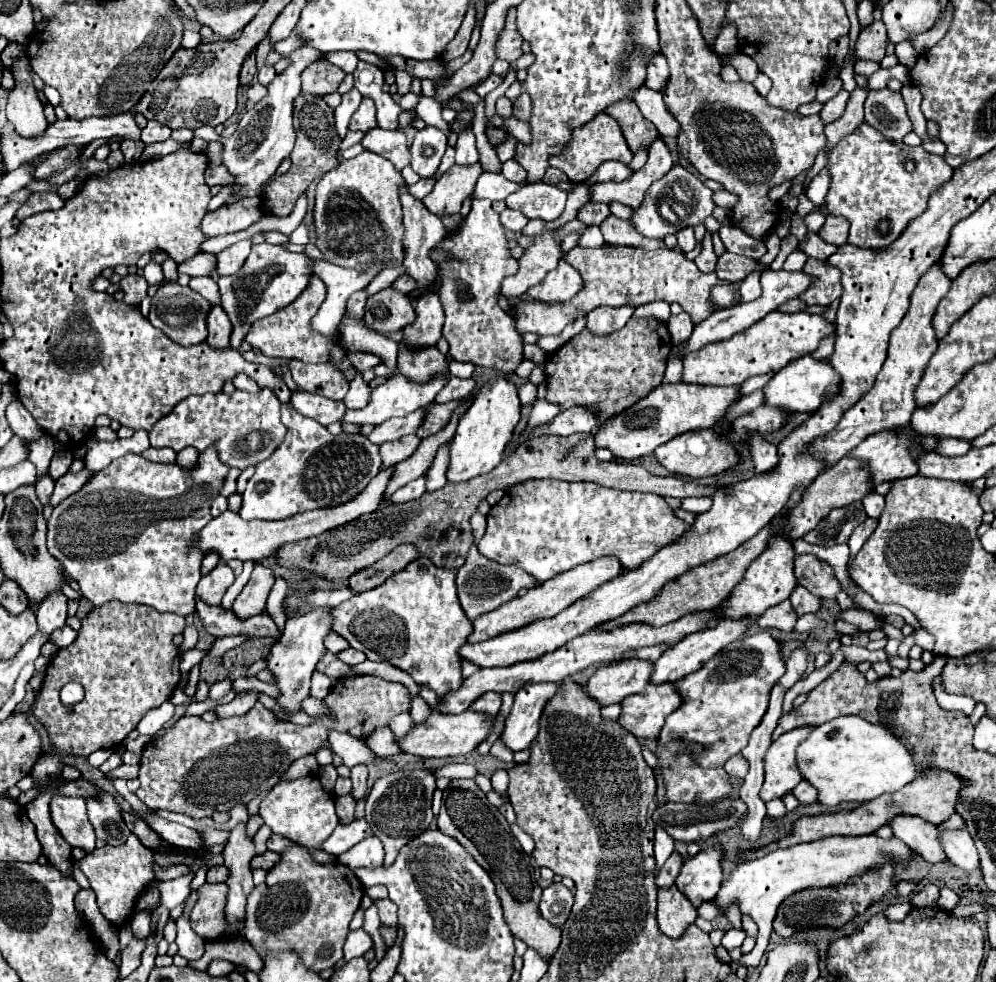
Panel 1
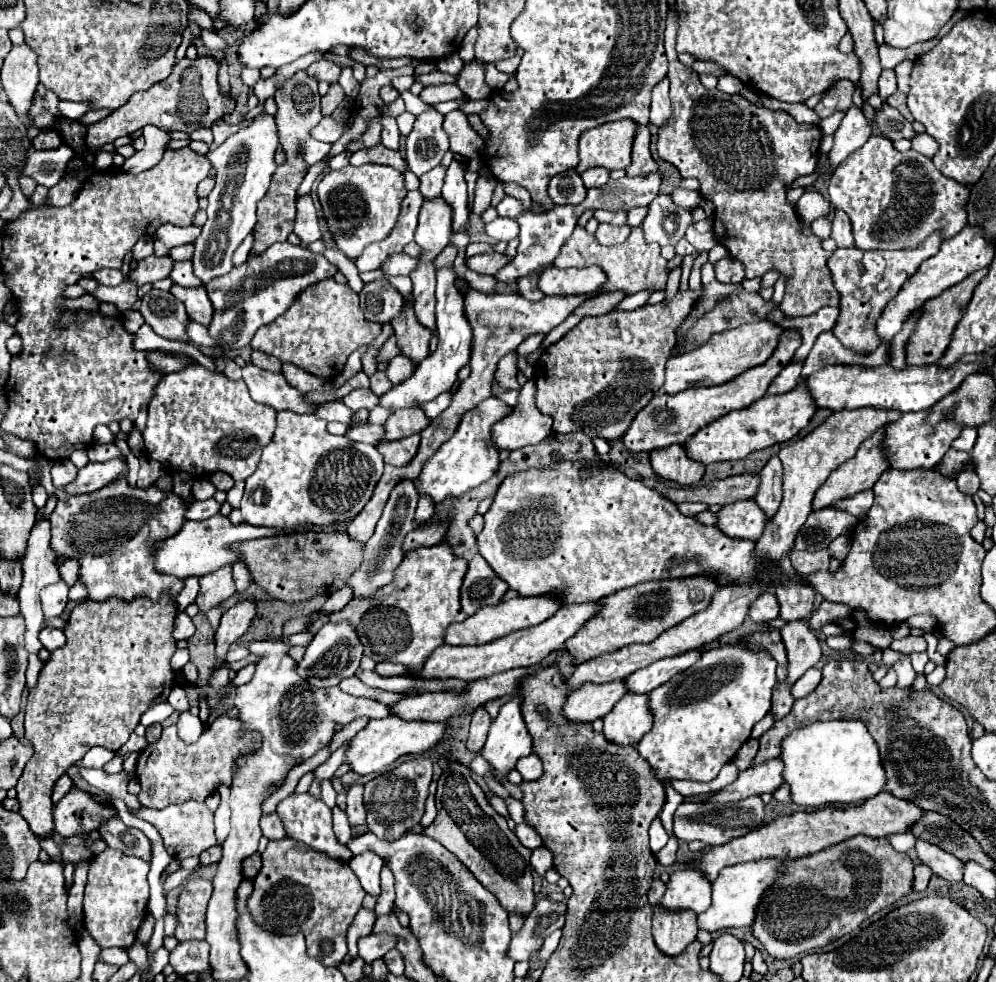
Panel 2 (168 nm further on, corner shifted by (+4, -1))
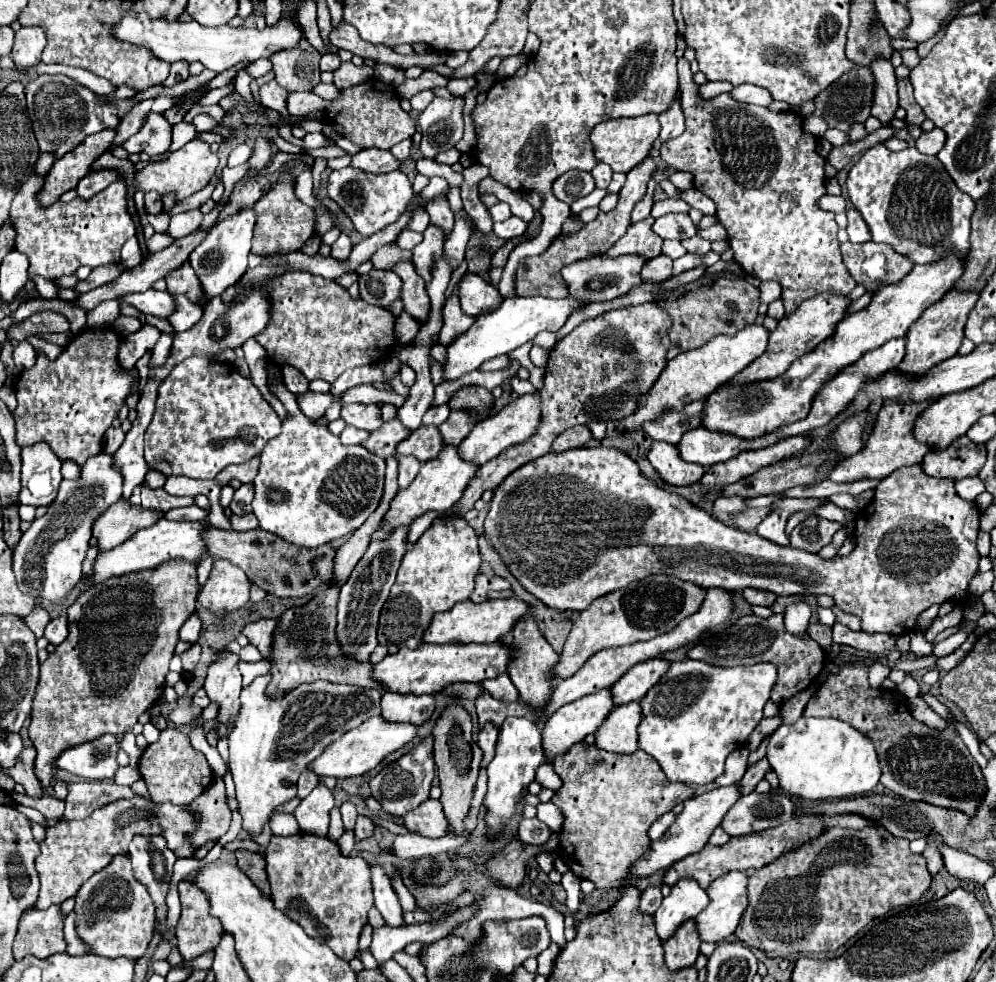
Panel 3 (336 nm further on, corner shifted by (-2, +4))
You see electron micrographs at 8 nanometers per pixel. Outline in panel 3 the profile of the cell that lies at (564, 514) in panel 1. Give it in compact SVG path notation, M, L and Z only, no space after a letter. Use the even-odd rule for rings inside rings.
M578 447L578 449L568 449L562 453L546 453L530 463L526 463L524 467L516 469L514 473L510 473L500 487L494 493L494 499L490 501L490 511L486 517L486 539L492 541L494 549L500 553L500 557L506 561L510 573L524 585L526 591L530 591L534 597L538 597L546 607L558 609L558 611L584 611L594 599L612 593L616 589L622 589L626 585L630 585L632 581L640 581L648 575L654 573L662 573L662 575L672 575L678 577L682 581L690 581L702 589L710 589L710 587L720 587L726 591L742 591L746 587L754 587L754 589L762 589L762 591L772 591L776 595L830 595L834 597L836 605L846 611L852 613L856 617L862 619L862 631L866 633L887 633L891 635L902 635L907 631L916 631L916 621L920 617L920 613L924 609L928 609L934 603L940 601L950 601L956 595L966 595L968 593L968 583L970 579L978 573L978 551L976 551L976 535L978 535L978 519L980 519L980 511L976 507L976 503L964 501L962 497L958 497L956 489L954 489L954 481L950 479L936 479L930 477L922 471L920 465L910 465L910 467L902 467L898 471L894 471L890 477L882 479L880 485L876 487L876 495L870 501L868 507L864 507L858 515L856 515L856 547L850 555L846 557L834 557L834 559L822 559L814 553L808 551L800 551L800 549L792 549L792 547L782 547L782 545L774 545L772 541L766 541L762 537L758 537L756 533L750 535L746 531L728 527L720 521L716 521L710 513L694 507L692 503L688 503L684 497L672 493L672 491L664 491L660 487L656 487L650 479L646 479L640 473L640 467L634 459L630 459L626 453L618 451L618 449L608 449L608 447L594 447L594 449L586 449L586 447Z

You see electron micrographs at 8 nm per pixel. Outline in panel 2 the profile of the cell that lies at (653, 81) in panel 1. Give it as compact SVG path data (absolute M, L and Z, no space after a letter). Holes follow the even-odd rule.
M664 78L652 88L650 122L662 126L668 118L670 118L670 98L668 98L668 78Z

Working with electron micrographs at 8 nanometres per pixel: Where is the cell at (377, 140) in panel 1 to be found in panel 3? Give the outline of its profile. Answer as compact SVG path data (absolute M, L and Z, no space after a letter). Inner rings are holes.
M362 149L360 153L352 155L352 167L362 169L366 173L390 173L400 167L396 157L390 151L382 149Z

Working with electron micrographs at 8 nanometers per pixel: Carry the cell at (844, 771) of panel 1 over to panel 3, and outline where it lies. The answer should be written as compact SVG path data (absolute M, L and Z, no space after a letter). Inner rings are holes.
M800 717L794 723L784 723L770 737L766 759L786 793L810 801L866 795L880 781L880 765L872 741L848 723L830 717Z

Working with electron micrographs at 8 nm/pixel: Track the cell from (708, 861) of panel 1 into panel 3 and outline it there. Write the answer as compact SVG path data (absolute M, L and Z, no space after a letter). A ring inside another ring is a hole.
M680 879L678 885L672 887L670 895L662 899L654 915L656 933L662 943L668 941L670 935L688 919L694 919L708 905L708 895L694 879Z

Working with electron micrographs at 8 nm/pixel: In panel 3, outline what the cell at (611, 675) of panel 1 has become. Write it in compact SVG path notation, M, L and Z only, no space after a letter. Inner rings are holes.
M602 689L594 695L586 695L578 701L572 701L564 707L560 707L544 725L542 729L542 751L548 763L554 761L556 755L564 755L566 751L570 751L576 743L582 743L586 739L586 735L594 733L598 729L598 725L602 725L602 721L606 719L606 715L612 711L612 699L610 699L610 689Z

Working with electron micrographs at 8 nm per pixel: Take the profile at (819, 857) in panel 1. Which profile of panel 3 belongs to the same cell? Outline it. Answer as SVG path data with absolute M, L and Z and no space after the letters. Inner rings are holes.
M732 871L712 881L706 889L710 903L694 919L702 941L720 943L734 933L748 905L746 883L748 875L744 871Z

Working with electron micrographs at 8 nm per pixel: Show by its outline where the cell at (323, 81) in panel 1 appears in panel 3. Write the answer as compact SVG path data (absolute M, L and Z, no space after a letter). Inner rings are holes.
M326 53L320 59L320 71L336 71L340 67L340 57L336 53Z

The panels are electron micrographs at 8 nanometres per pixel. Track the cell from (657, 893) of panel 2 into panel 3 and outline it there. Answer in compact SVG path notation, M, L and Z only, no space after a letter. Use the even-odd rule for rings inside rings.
M648 887L642 897L640 897L640 911L646 913L646 915L654 915L660 907L660 901L662 901L662 893L658 887Z

